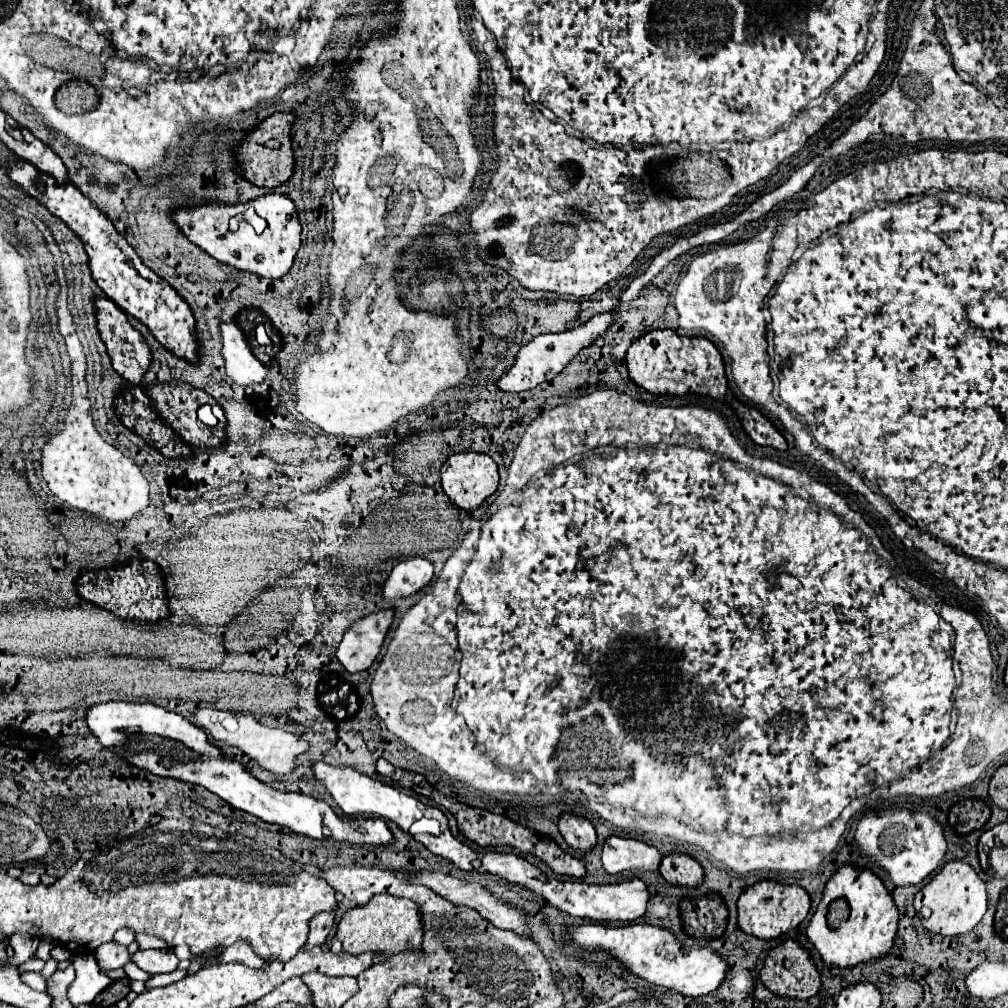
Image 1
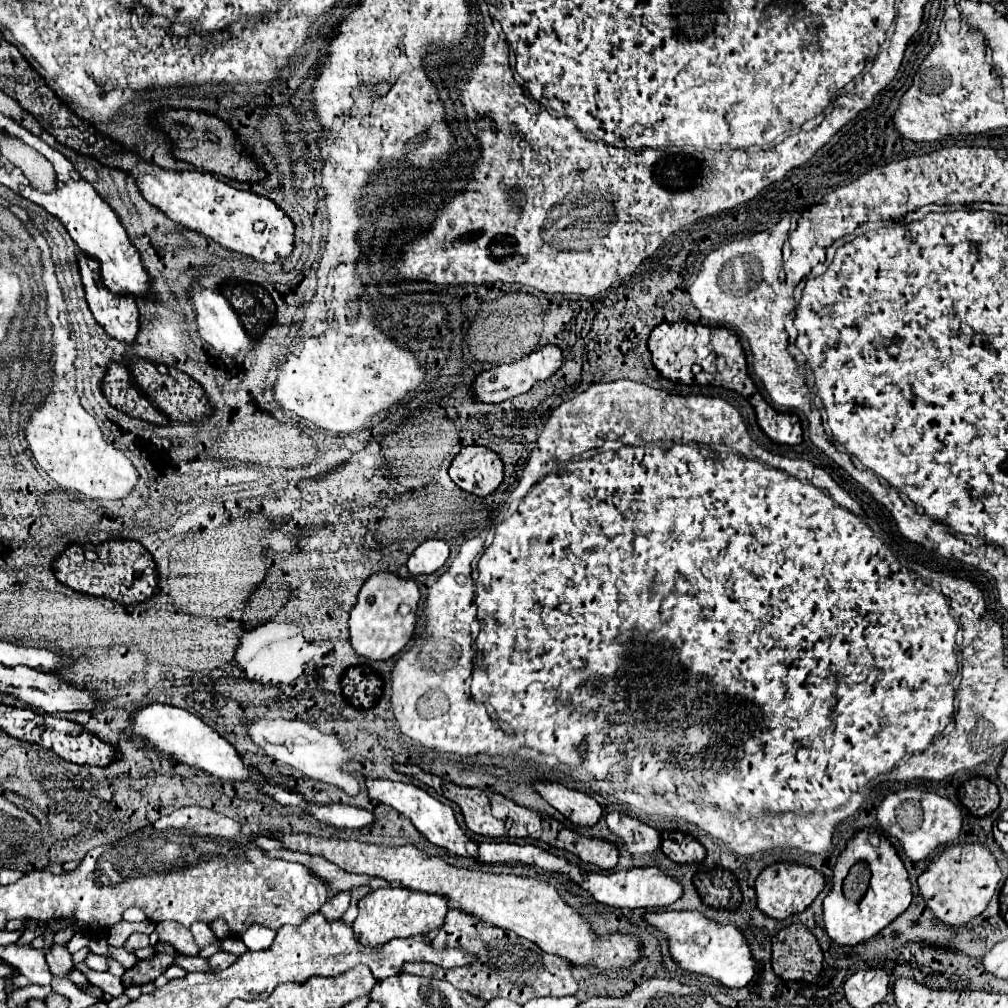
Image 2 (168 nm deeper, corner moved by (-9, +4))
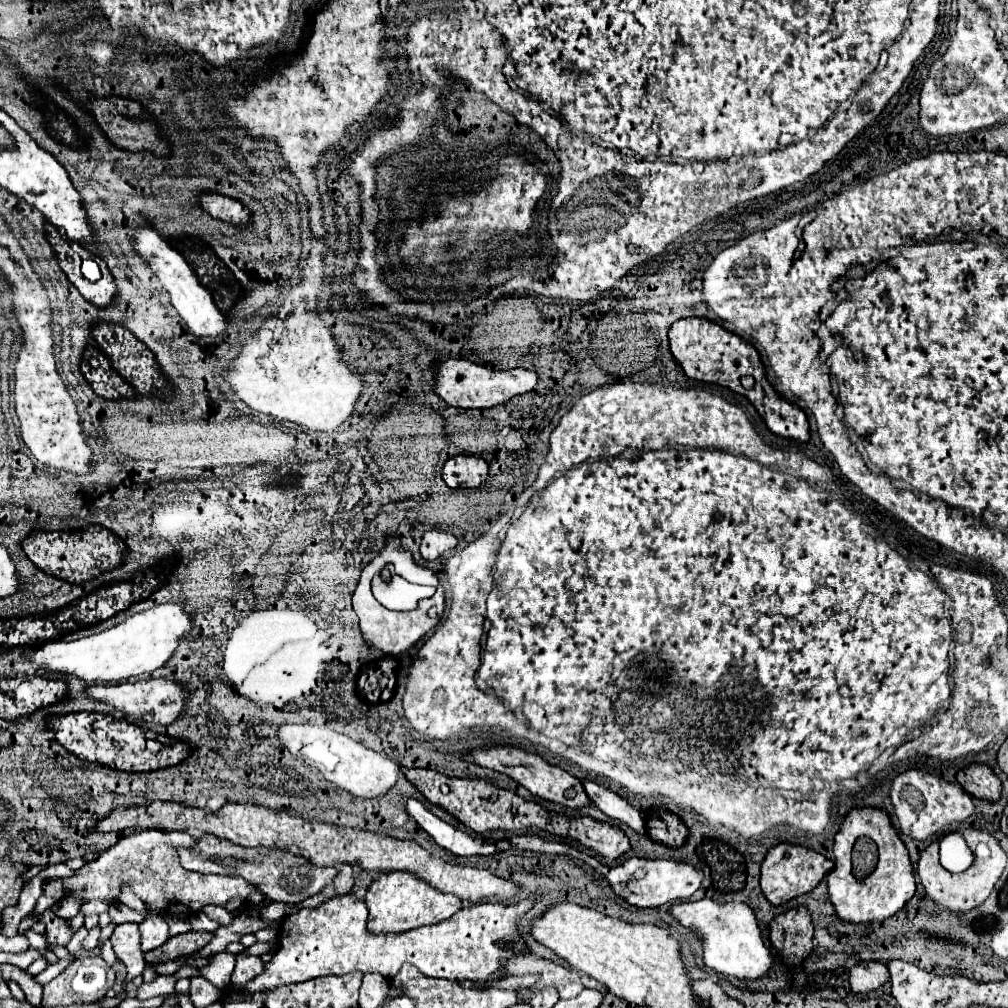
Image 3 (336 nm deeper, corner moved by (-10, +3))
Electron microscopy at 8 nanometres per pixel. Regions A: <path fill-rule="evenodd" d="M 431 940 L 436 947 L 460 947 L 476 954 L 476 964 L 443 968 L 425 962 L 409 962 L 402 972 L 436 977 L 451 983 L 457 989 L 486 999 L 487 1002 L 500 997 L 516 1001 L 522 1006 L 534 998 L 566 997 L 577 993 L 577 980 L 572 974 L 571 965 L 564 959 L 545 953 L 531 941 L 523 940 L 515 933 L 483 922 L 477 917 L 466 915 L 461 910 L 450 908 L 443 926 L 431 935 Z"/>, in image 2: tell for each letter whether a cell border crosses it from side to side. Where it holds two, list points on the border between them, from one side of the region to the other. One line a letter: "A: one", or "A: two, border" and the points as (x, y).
A: one

